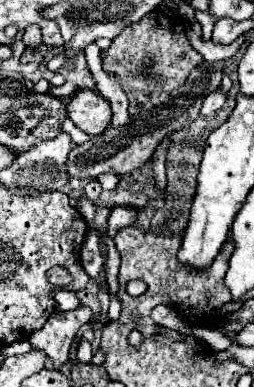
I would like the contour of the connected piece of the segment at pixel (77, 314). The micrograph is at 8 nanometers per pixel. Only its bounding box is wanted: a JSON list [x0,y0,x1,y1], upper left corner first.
[29,306,91,368]

